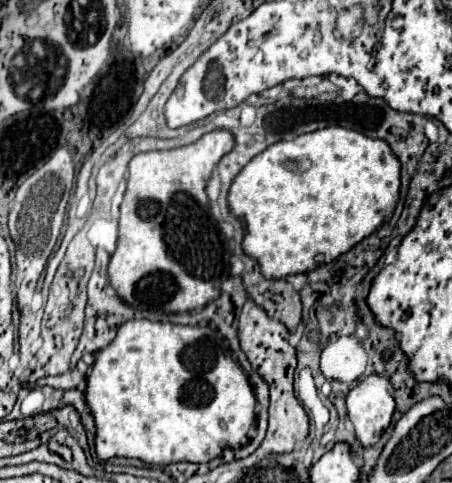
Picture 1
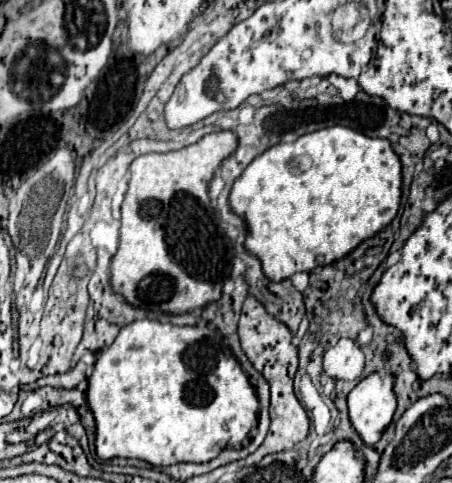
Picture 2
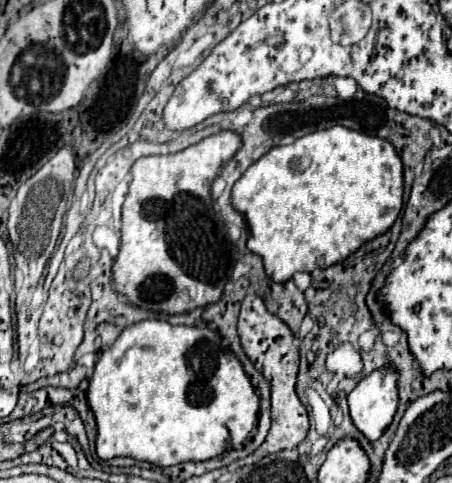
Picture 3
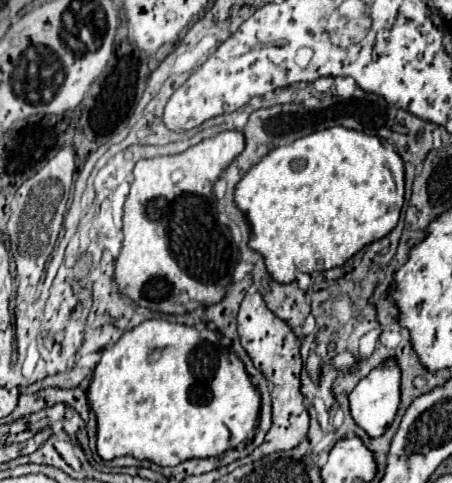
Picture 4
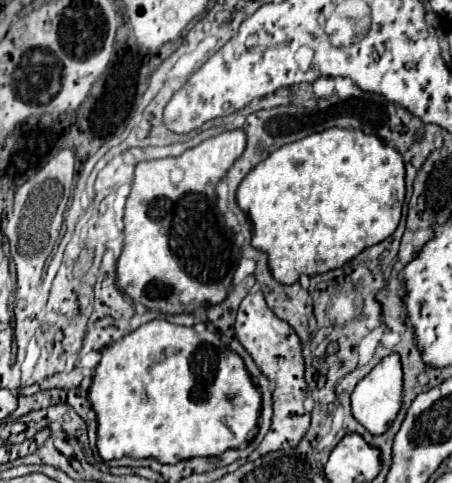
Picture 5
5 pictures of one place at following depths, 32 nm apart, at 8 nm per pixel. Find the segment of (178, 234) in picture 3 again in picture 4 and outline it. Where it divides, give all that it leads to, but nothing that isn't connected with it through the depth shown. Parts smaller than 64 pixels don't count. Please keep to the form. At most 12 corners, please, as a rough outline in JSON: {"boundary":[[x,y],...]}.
{"boundary":[[234,130],[136,162],[120,294],[162,314],[224,298],[238,250],[212,186]]}

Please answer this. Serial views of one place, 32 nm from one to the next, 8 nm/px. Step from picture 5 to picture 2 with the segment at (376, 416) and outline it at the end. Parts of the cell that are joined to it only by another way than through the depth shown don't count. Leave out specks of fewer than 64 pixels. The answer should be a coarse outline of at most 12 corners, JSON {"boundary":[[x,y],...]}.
{"boundary":[[374,372],[348,394],[350,422],[376,444],[396,410],[392,376]]}

